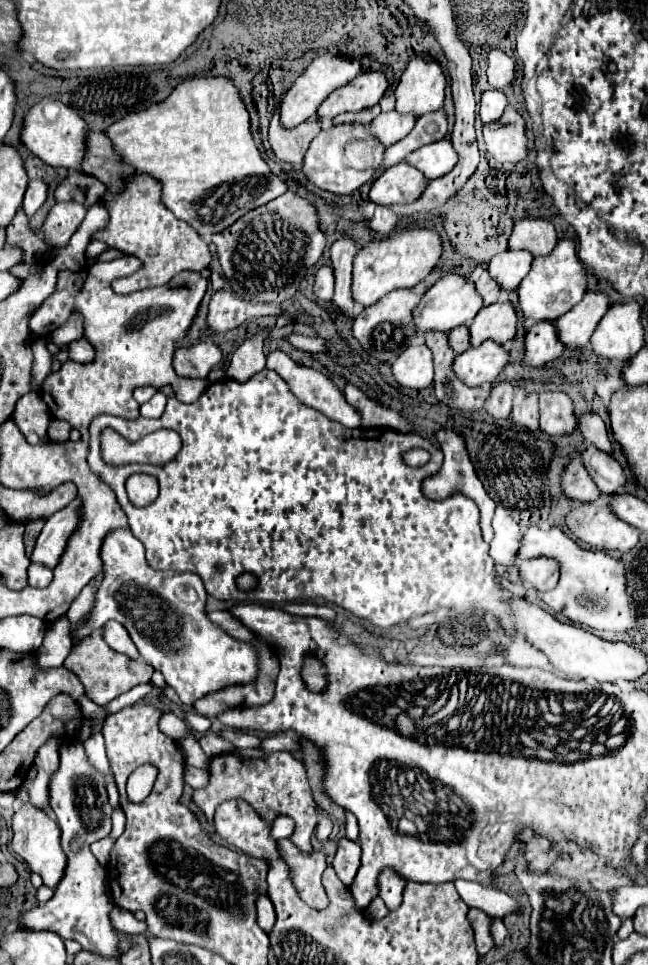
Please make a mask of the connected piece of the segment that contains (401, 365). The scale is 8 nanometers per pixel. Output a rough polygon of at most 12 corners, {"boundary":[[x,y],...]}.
{"boundary":[[409,346],[395,362],[401,386],[427,388],[433,382],[433,354]]}

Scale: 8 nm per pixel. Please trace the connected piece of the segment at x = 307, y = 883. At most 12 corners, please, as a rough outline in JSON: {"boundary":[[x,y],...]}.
{"boundary":[[279,840],[285,862],[303,902],[319,910],[329,898],[321,884],[327,868],[317,850],[301,852]]}

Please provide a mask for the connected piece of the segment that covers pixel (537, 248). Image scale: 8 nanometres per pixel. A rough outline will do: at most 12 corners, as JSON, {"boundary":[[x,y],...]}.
{"boundary":[[543,218],[515,224],[511,250],[545,256],[557,244],[555,226]]}

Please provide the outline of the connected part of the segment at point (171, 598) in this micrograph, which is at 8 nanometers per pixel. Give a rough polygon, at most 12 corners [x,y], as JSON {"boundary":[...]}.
{"boundary":[[129,528],[101,548],[91,634],[121,622],[185,706],[257,680],[259,652],[157,572]]}

